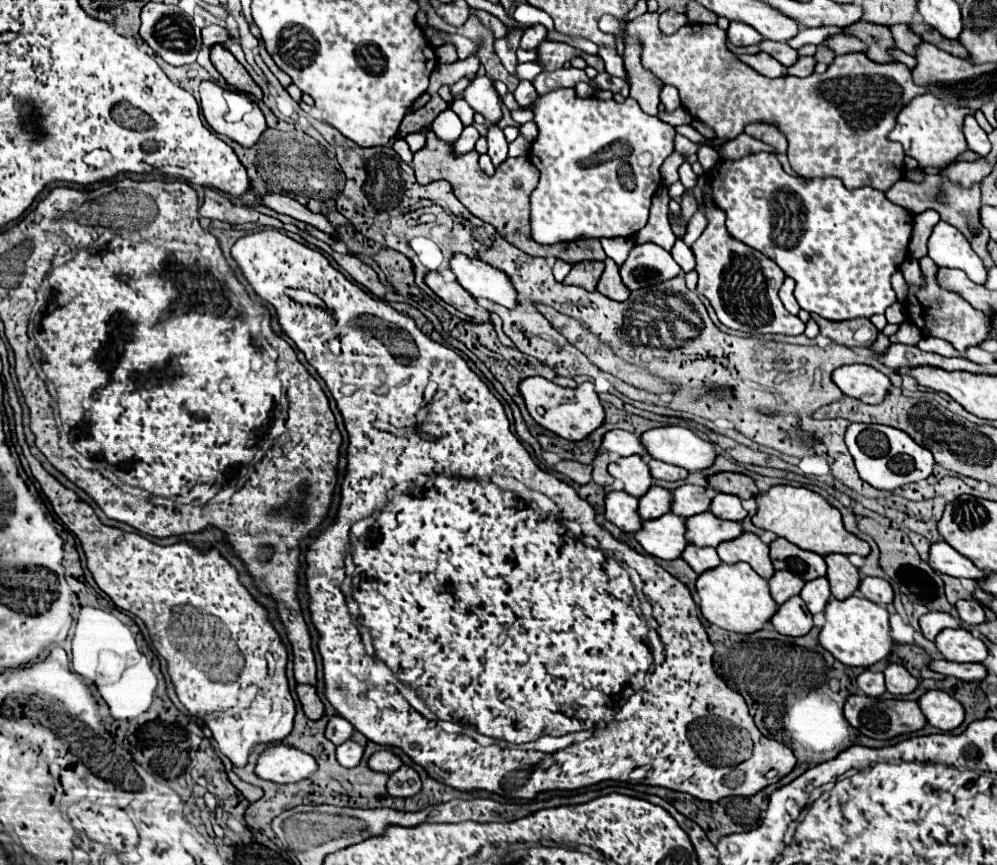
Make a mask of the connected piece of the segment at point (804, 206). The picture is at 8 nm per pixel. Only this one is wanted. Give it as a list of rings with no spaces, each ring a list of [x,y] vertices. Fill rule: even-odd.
[[[755,152],[739,160],[723,158],[709,184],[715,206],[727,216],[725,224],[729,234],[771,258],[795,280],[795,298],[803,310],[841,322],[885,314],[885,310],[897,302],[889,278],[907,258],[913,218],[905,208],[889,202],[883,192],[869,186],[847,190],[837,178],[807,180],[789,176],[777,156],[767,152]]]

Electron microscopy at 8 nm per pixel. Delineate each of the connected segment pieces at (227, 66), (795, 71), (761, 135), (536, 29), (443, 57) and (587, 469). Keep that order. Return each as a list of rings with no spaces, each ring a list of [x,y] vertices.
[[[217,44],[211,48],[211,62],[217,68],[217,72],[227,80],[229,86],[261,100],[261,88],[253,82],[253,78],[247,74],[247,70],[235,60],[235,56],[225,46]]]
[[[801,56],[801,58],[797,60],[797,64],[793,64],[793,68],[787,70],[787,74],[789,74],[789,76],[799,76],[799,78],[811,76],[813,70],[815,70],[815,64],[817,64],[815,58],[811,58],[811,56]]]
[[[751,122],[751,124],[745,126],[745,132],[751,138],[757,138],[757,140],[763,140],[763,142],[771,144],[779,152],[785,152],[787,150],[787,138],[785,138],[785,134],[781,134],[781,130],[777,130],[777,126],[773,126],[773,124]]]
[[[541,24],[527,28],[521,36],[521,48],[523,50],[535,50],[545,40],[545,34],[547,34],[547,28]]]
[[[443,44],[439,48],[439,62],[441,64],[453,64],[453,62],[457,62],[457,52],[455,52],[453,44]]]
[[[563,460],[559,464],[553,466],[555,472],[561,472],[565,476],[569,476],[573,482],[577,484],[587,484],[591,480],[591,466],[585,466],[581,462],[573,462],[573,460]]]

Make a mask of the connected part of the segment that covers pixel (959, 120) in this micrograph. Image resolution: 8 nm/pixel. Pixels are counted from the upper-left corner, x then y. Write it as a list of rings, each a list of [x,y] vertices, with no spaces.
[[[927,92],[923,96],[913,98],[901,110],[895,128],[889,132],[889,140],[899,142],[905,154],[915,158],[921,166],[947,166],[967,150],[967,142],[962,132],[963,120],[967,114],[971,114],[969,108],[941,102],[937,96]]]

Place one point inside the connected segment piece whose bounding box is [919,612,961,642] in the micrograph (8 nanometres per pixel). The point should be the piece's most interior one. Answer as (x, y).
(932, 623)

